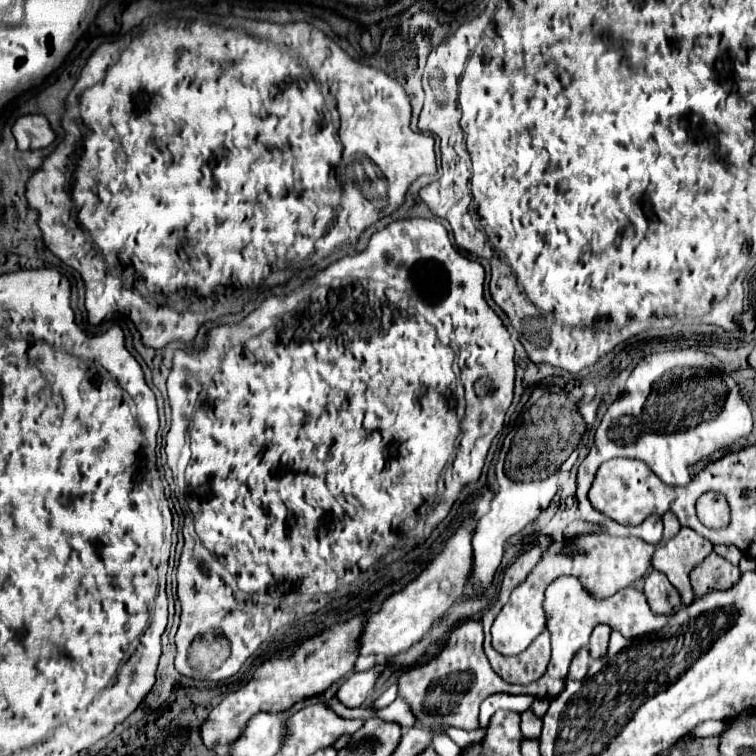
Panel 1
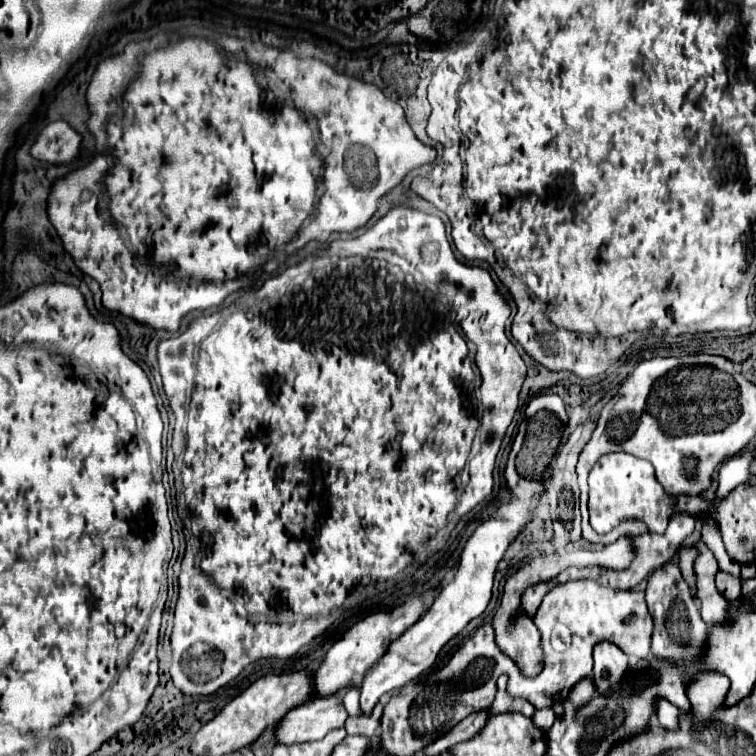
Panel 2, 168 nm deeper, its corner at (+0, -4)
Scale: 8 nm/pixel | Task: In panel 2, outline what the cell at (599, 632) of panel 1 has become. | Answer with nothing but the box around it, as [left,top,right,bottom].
[593,641,629,693]

